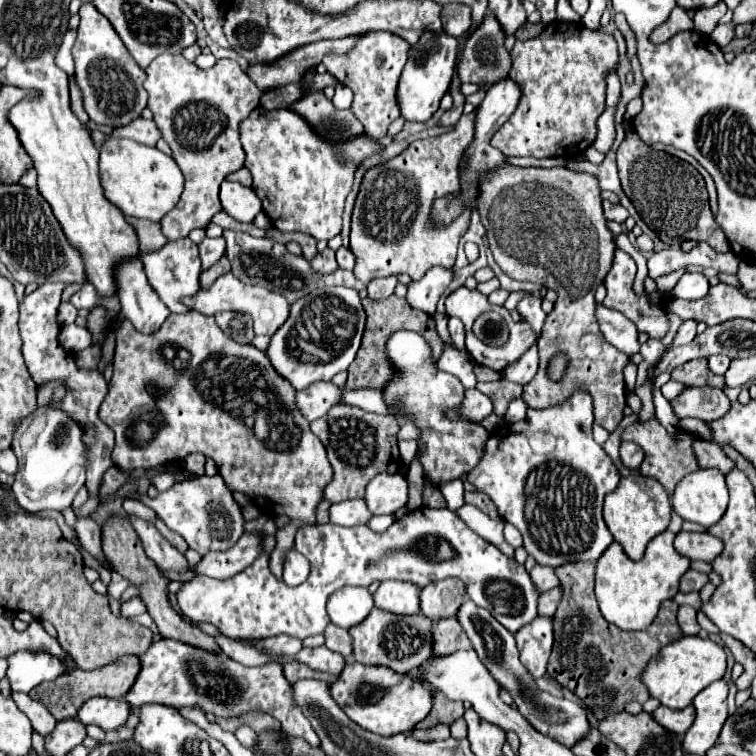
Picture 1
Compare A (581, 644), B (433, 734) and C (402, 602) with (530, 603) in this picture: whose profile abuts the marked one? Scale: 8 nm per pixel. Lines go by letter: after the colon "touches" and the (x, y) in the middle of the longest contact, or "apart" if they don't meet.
A: apart
B: apart
C: touches (402, 581)

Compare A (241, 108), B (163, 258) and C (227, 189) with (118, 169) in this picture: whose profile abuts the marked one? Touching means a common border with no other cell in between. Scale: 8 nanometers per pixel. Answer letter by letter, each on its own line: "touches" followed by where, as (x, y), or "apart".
A: touches (181, 191)
B: apart
C: apart

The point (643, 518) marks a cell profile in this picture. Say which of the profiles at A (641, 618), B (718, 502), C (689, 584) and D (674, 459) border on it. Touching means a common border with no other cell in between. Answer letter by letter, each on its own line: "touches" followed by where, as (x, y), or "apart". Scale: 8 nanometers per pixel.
A: touches (645, 549)
B: touches (671, 503)
C: apart
D: touches (657, 480)

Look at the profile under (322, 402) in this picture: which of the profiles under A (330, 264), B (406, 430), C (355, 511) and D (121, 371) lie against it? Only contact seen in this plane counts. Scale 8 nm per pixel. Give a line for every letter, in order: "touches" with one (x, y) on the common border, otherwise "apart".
A: apart
B: apart
C: apart
D: touches (299, 409)

